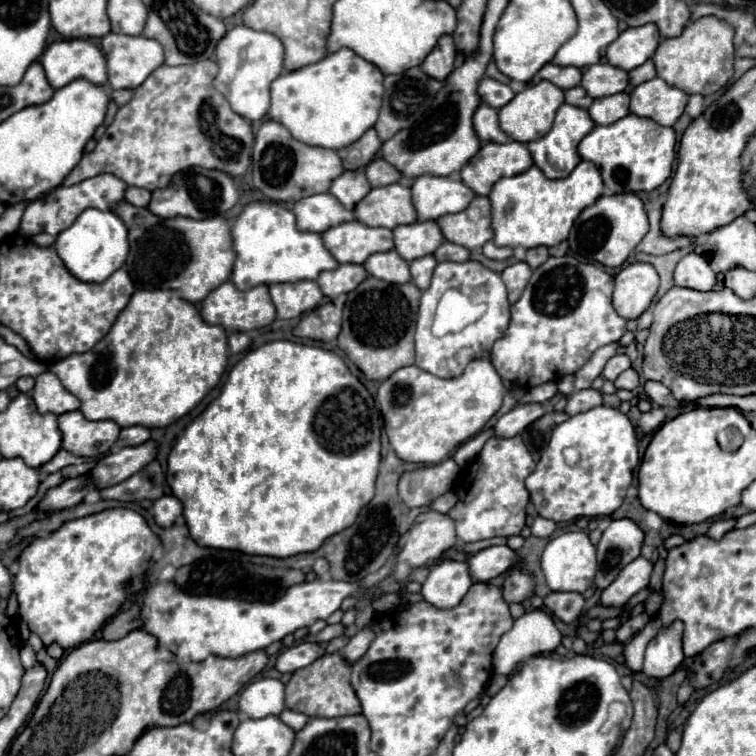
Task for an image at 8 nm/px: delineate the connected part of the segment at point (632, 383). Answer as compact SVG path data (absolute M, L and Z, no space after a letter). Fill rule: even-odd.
M628 369L628 371L624 371L622 375L618 375L618 379L614 381L614 387L616 389L636 389L640 385L640 377L638 377L638 373L634 371L634 369Z

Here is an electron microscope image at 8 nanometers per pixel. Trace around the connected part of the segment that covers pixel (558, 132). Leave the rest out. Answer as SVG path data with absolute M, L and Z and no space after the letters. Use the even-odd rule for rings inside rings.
M560 105L560 109L556 111L556 119L552 129L536 141L530 141L526 147L534 159L534 165L538 165L542 169L542 173L548 179L560 179L560 177L568 177L568 173L572 173L572 169L582 161L580 155L576 153L576 145L580 143L580 137L584 137L584 133L590 133L594 127L594 121L588 117L586 109L574 107L574 105Z

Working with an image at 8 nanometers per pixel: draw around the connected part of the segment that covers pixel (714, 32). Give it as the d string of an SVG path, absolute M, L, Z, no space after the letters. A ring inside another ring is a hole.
M702 17L686 25L678 37L664 39L658 45L652 57L658 77L664 79L668 85L682 89L688 95L716 93L732 77L732 65L734 65L732 37L734 37L734 29L726 21L720 21L718 17Z

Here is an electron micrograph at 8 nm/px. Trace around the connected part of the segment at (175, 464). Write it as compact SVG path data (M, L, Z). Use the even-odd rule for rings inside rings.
M272 341L258 349L248 351L230 371L222 393L184 429L176 439L168 455L166 479L172 487L172 493L184 505L184 517L190 529L192 539L202 547L242 551L250 555L270 555L270 557L292 557L298 553L316 551L330 535L336 535L350 527L360 509L370 503L374 497L374 483L380 465L380 413L374 405L374 399L366 387L350 373L344 359L334 351L322 347L312 347L294 341Z

